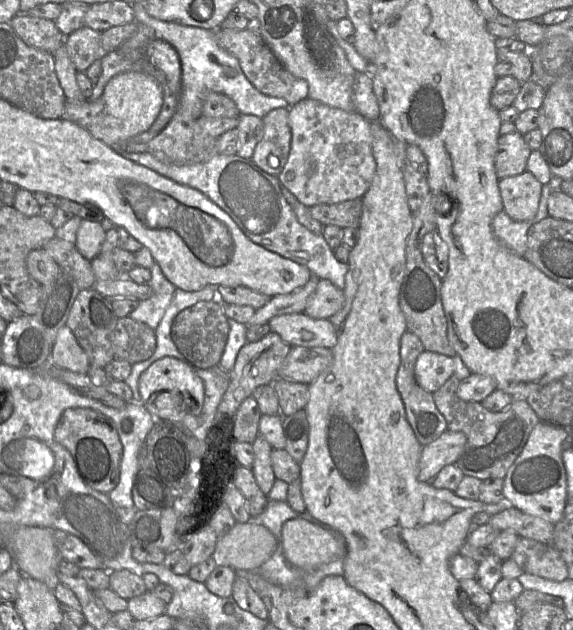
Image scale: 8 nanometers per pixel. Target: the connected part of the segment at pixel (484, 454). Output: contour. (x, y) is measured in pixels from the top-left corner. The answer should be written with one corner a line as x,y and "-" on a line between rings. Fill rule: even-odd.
453,374
446,383
433,394
434,402
447,422
447,431
463,432
467,437
467,443
455,462
455,465
466,476
472,476
482,481
489,478
503,478
507,471
522,452
529,435
534,427
541,421
536,412
526,400
514,400
505,410
492,412
484,408
481,402
467,402
458,397
457,389
460,380

